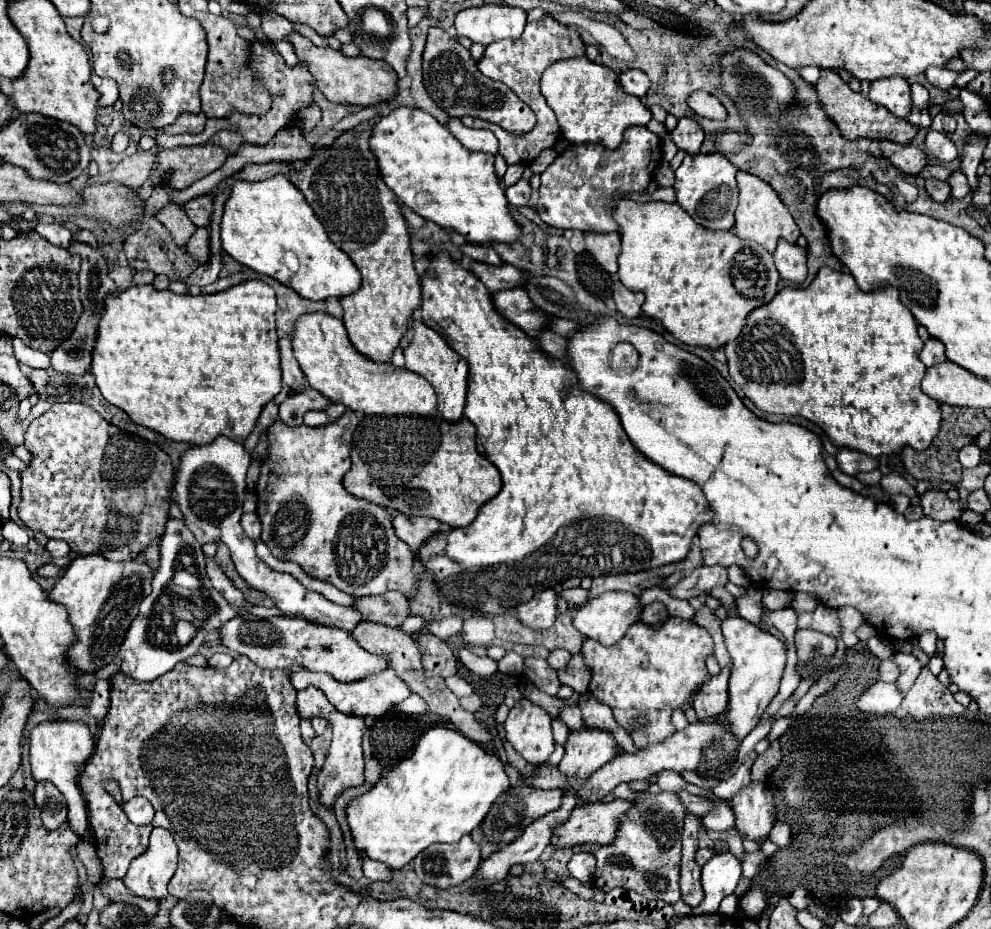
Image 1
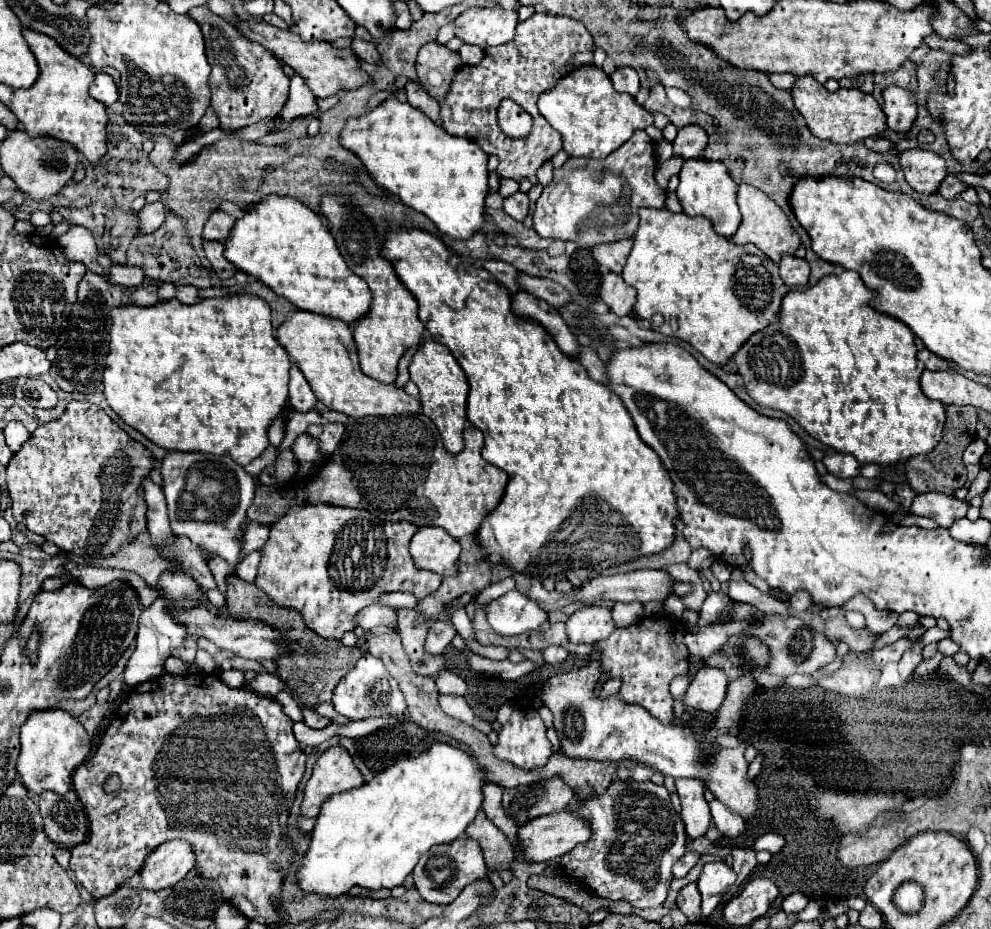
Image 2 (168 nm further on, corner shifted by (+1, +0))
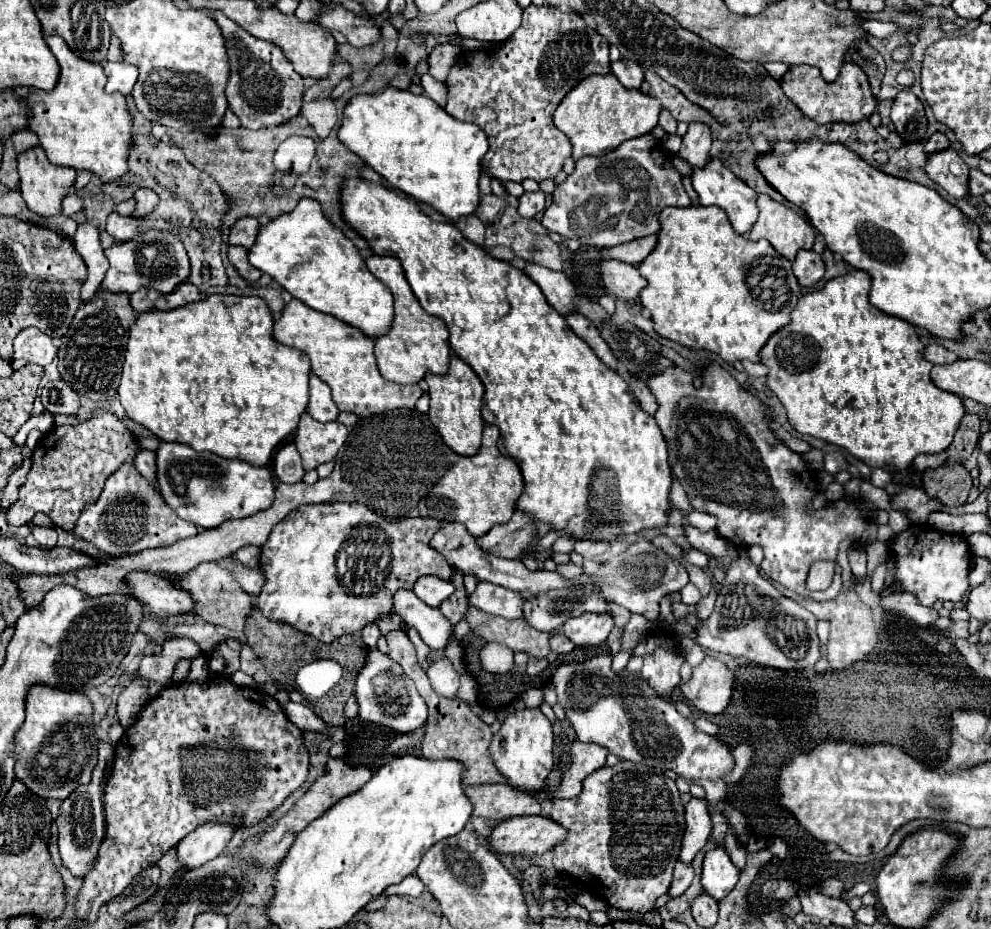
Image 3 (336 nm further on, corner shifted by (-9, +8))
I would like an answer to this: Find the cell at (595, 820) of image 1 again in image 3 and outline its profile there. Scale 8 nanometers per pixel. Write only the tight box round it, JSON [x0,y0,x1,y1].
[489,815,567,855]

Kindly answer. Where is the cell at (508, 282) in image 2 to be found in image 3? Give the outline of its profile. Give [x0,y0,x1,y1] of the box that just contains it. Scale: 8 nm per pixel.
[523,263,575,315]

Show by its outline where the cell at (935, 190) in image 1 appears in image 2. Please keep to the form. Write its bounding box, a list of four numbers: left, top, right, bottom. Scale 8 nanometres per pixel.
[939,175,969,199]

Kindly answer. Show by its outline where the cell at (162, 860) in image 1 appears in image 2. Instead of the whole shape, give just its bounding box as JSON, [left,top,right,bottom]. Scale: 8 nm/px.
[141,839,195,891]

